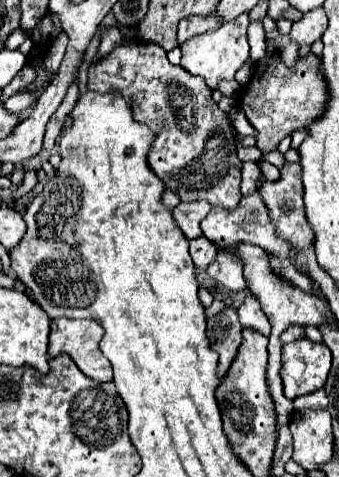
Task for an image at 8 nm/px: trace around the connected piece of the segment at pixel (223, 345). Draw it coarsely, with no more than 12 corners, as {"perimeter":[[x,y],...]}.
{"perimeter":[[234,308],[208,318],[212,350],[220,354],[218,374],[226,376],[242,324]]}

